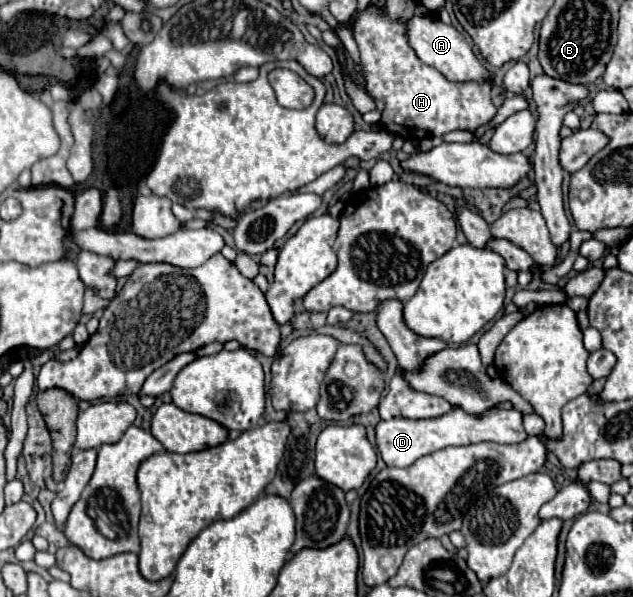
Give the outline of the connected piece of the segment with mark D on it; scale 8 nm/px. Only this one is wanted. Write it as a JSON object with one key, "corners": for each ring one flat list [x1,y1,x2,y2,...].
{"corners":[[463,409,449,411,435,419,389,419,379,421,375,425,375,447,389,467,409,467,417,459,431,455,445,447,459,447,459,445,471,445,481,441,493,441,493,443,521,443,527,439,527,433,523,429,523,415,517,409,505,411,505,409,489,409,489,413,483,413,483,417,473,417,465,413]]}

